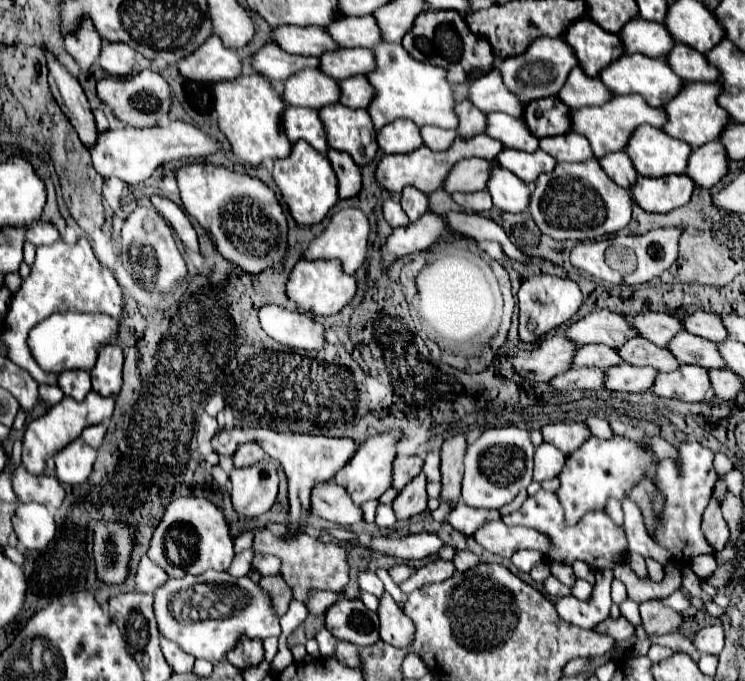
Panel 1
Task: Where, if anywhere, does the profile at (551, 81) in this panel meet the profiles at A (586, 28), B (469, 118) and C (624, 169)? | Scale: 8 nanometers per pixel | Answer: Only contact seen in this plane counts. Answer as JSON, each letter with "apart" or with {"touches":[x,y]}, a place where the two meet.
{"A":{"touches":[573,48]},"B":"apart","C":"apart"}

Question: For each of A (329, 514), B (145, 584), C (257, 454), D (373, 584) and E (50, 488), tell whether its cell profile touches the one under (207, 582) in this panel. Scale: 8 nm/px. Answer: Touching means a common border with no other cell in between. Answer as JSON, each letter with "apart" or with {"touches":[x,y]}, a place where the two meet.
{"A":"apart","B":{"touches":[162,585]},"C":"apart","D":"apart","E":"apart"}

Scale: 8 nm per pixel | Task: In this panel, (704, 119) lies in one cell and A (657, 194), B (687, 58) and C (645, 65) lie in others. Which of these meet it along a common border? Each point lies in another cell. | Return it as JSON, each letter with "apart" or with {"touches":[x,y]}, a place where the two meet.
{"A":"apart","B":{"touches":[702,81]},"C":{"touches":[677,95]}}

